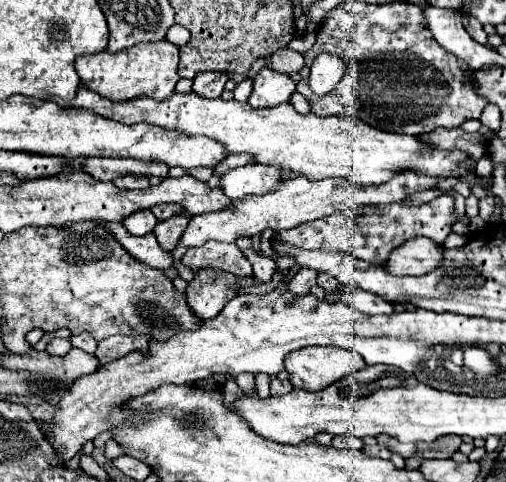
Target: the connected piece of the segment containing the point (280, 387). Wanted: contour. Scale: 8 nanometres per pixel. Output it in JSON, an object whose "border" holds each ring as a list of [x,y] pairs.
{"border":[[[271,378],[271,394],[273,396],[281,396],[281,394],[287,394],[287,392],[291,392],[293,390],[293,386],[291,386],[291,382],[289,380],[279,380],[279,378]]]}

